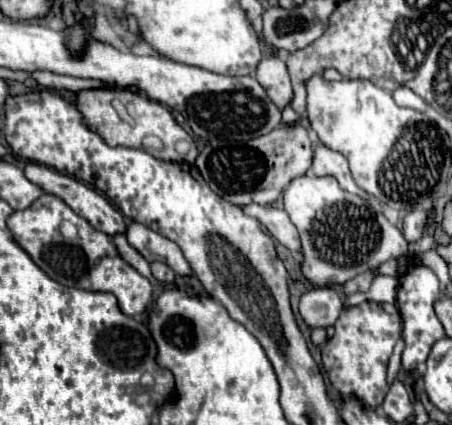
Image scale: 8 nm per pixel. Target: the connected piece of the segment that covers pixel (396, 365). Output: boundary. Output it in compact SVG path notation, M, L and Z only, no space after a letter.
M400 339L400 341L396 343L396 347L394 347L394 353L392 353L390 363L388 363L388 381L390 381L390 383L396 379L396 375L398 375L398 371L400 371L402 351L404 351L404 343L402 343L402 339Z

